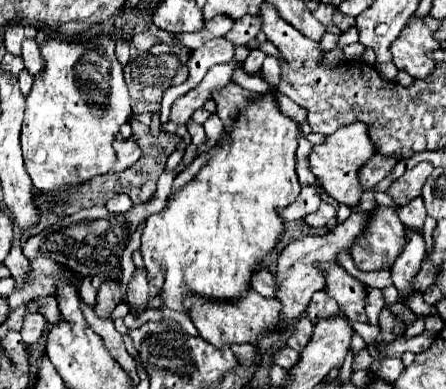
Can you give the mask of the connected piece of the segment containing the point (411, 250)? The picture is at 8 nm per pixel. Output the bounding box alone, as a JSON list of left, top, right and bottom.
[391,229,425,293]

